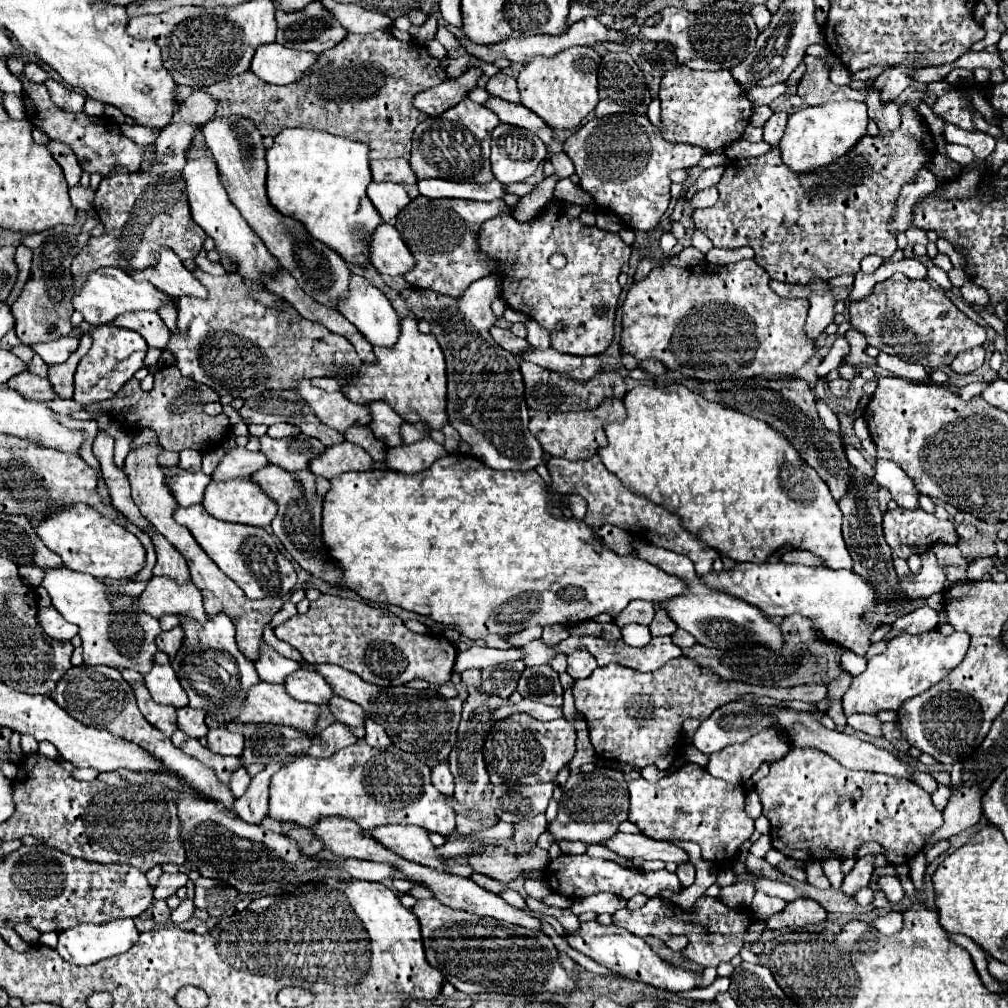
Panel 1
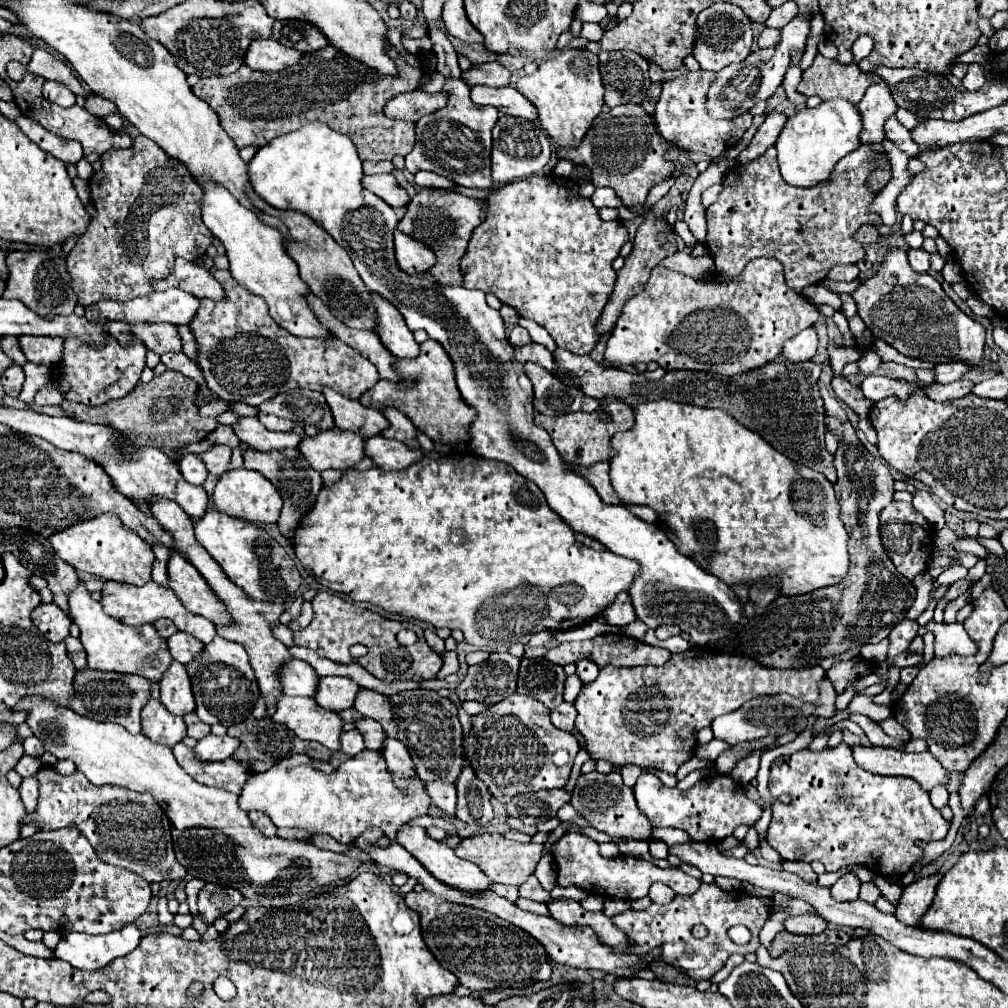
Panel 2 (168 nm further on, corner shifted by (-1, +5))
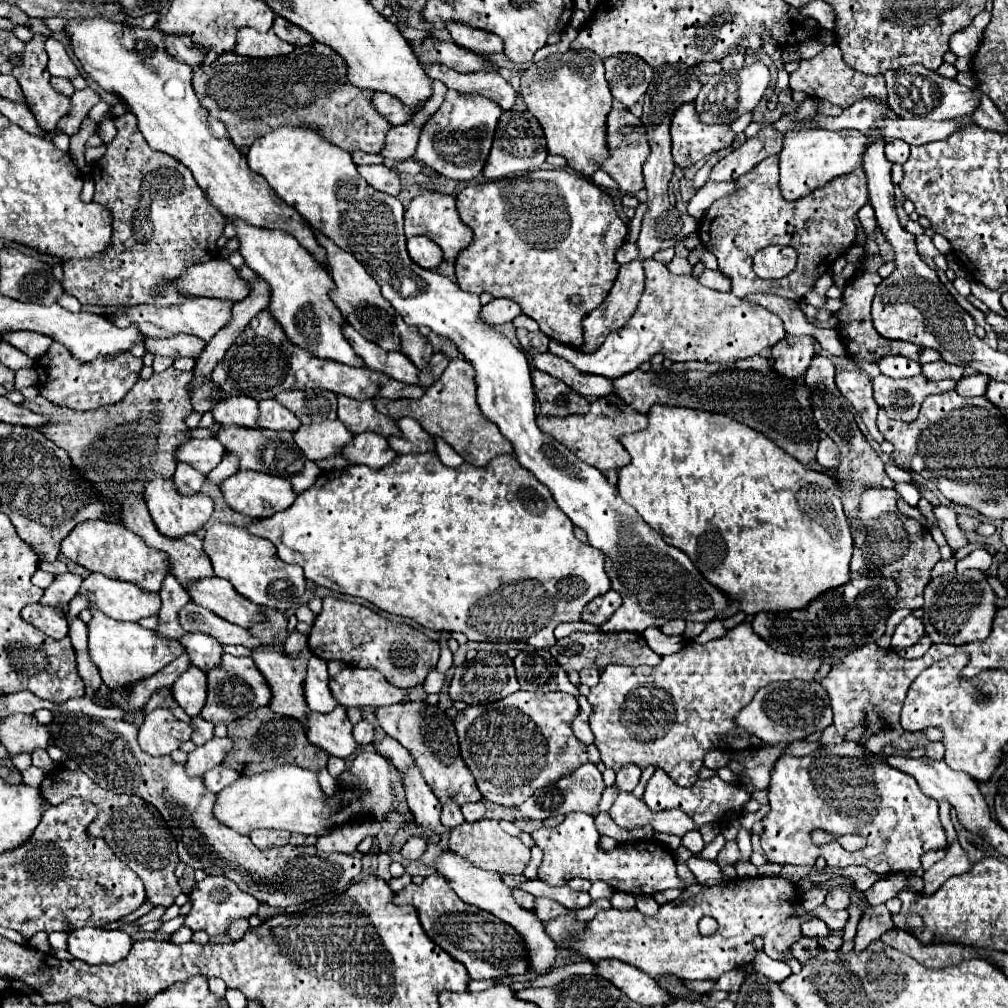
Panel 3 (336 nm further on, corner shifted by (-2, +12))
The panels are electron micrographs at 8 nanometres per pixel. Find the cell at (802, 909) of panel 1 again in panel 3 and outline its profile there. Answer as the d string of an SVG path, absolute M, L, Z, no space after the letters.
M813 917L813 919L807 919L807 921L801 925L801 933L803 933L805 937L827 937L827 935L829 935L829 927L827 927L821 919Z

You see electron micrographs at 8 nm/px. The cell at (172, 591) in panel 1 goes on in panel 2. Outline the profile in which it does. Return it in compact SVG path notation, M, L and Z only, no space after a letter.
M106 582L100 590L102 598L100 604L104 608L104 612L112 618L118 618L120 622L128 624L128 626L140 626L140 624L154 624L160 618L170 618L174 620L174 624L178 626L178 630L188 632L192 636L196 636L198 640L202 640L204 644L210 644L216 638L216 628L210 620L202 618L202 616L194 616L190 614L182 602L178 602L176 594L170 588L162 588L156 582L148 582L144 586L134 586L134 584L122 584L122 582Z

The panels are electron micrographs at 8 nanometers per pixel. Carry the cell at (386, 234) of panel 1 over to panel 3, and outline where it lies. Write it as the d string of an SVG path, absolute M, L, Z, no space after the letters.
M421 235L407 239L407 251L409 251L409 257L419 267L425 267L425 269L435 269L443 261L443 251L431 239Z

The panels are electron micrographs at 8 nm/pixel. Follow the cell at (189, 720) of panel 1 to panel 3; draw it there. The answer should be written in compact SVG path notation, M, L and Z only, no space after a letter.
M193 717L193 735L191 741L195 745L203 745L213 737L213 723L207 723L203 717Z

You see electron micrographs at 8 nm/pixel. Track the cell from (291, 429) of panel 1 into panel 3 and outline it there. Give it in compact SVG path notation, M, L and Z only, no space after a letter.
M267 399L267 401L259 401L259 425L263 429L273 429L273 431L291 431L295 433L299 429L299 419L285 409L283 405L279 405L275 399Z

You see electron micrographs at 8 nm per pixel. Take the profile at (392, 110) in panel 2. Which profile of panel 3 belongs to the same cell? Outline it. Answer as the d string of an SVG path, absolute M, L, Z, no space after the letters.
M375 93L373 95L373 103L377 107L377 111L391 123L391 125L403 125L411 119L411 115L415 113L415 109L407 107L405 103L401 103L399 99L395 99L393 95L387 93Z

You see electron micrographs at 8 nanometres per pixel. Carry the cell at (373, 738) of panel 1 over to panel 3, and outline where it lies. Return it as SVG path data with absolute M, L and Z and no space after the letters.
M411 763L407 769L397 771L397 775L403 783L405 797L407 797L407 803L411 807L415 821L425 827L431 827L437 833L443 833L445 827L439 821L439 811L441 811L439 799L435 797L431 787L427 787L427 781L423 779L419 767Z

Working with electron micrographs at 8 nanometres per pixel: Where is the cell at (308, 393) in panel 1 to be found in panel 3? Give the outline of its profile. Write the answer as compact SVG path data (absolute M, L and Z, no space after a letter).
M337 395L337 399L339 399L337 415L351 433L357 435L363 431L375 431L375 433L385 435L385 437L401 435L395 419L379 413L369 399L355 401L355 399L347 399L345 395Z

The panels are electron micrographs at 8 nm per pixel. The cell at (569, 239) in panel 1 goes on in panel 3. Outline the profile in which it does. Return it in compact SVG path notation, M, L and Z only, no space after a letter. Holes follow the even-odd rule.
M565 169L531 171L511 179L465 187L457 195L457 211L463 223L473 229L473 243L463 249L455 261L459 287L469 293L489 291L493 297L513 299L525 315L539 323L547 337L569 347L581 347L581 321L607 297L619 269L619 263L615 263L615 251L623 245L629 231L627 223L623 223L615 211L613 197L585 177ZM593 215L595 229L593 225L583 223ZM571 297L579 297L579 303L573 303Z

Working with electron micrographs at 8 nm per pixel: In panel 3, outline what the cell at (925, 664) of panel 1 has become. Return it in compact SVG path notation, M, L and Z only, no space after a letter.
M969 569L965 573L941 575L925 587L925 631L931 635L933 643L953 643L965 645L971 641L983 641L991 633L991 623L995 617L995 593L987 583L987 575Z

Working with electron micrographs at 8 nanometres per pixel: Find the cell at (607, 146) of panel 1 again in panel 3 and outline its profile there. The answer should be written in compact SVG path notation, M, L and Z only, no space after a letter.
M613 109L607 115L607 149L609 157L603 163L603 171L611 175L613 181L617 181L619 189L623 193L635 195L637 191L643 189L643 163L649 157L649 141L647 141L647 131L641 123L639 117L635 117L629 109Z

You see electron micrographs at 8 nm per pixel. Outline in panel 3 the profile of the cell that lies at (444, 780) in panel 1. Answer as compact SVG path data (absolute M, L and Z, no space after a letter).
M447 799L447 803L441 805L441 823L449 829L461 825L465 819L461 815L461 809L457 803L453 803L453 799Z

